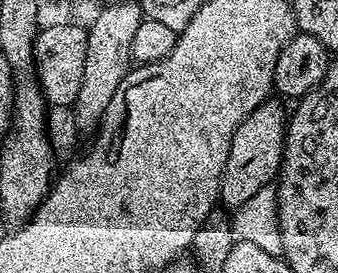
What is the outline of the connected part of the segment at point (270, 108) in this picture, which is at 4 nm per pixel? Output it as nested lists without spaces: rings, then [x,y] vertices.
[[[268,99],[252,111],[236,127],[236,135],[232,135],[232,147],[228,147],[228,163],[222,172],[222,192],[220,201],[227,210],[238,209],[260,187],[271,184],[277,178],[282,167],[282,156],[286,150],[286,127],[288,124],[288,109],[281,105],[281,100]]]

